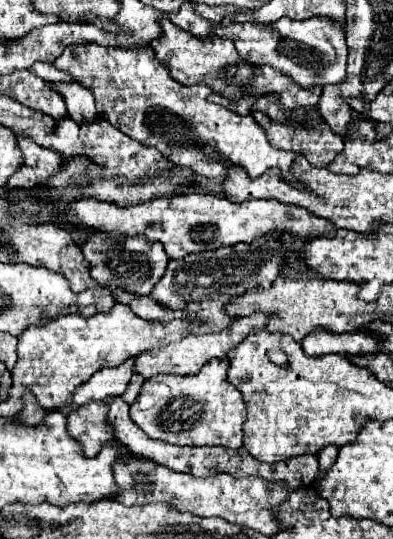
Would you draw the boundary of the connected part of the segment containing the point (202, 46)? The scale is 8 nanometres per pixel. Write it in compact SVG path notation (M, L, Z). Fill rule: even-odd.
M167 16L161 18L161 30L163 30L163 34L159 38L155 38L151 42L151 46L155 48L157 58L169 68L173 80L177 80L183 86L205 84L213 92L219 92L219 94L223 94L223 96L227 96L231 100L239 100L247 92L245 88L237 86L237 82L247 82L253 76L253 70L251 70L251 66L247 66L247 64L241 62L241 58L235 52L235 46L231 44L231 40L223 40L219 36L197 38L197 36L187 34L181 28L177 28ZM229 64L239 64L237 76L235 76L235 82L233 84L227 84L225 82L225 76L223 76L223 68L229 66Z

